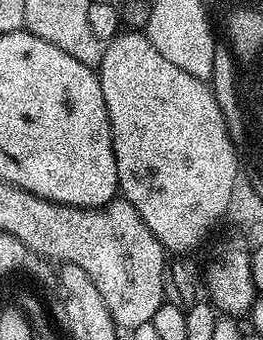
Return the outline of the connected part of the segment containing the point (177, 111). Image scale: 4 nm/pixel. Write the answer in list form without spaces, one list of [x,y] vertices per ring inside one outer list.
[[[127,31],[117,34],[115,38],[105,43],[105,52],[101,58],[99,68],[103,101],[107,105],[109,124],[113,134],[115,165],[117,166],[117,186],[124,199],[139,213],[139,217],[143,217],[147,229],[151,229],[151,233],[155,233],[157,240],[165,246],[166,252],[189,253],[185,251],[195,250],[208,237],[209,230],[220,219],[224,220],[226,218],[228,201],[231,199],[231,189],[234,188],[235,175],[239,170],[239,164],[237,164],[239,151],[234,147],[233,141],[228,135],[223,113],[220,112],[219,104],[213,96],[210,84],[199,77],[191,77],[191,73],[186,73],[185,70],[179,69],[179,65],[171,65],[171,61],[167,61],[167,57],[163,57],[163,53],[159,53],[159,49],[155,49],[155,45],[151,45],[148,35],[144,33],[136,35],[133,31]]]

